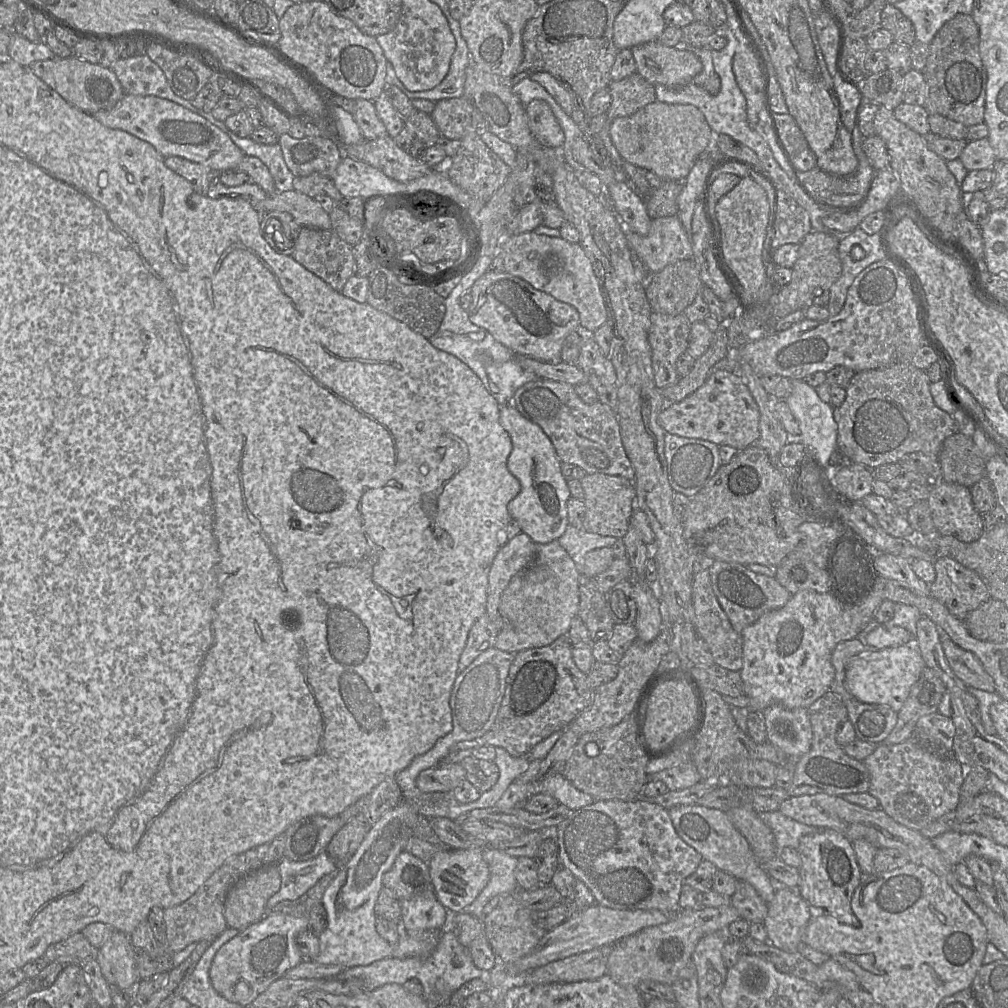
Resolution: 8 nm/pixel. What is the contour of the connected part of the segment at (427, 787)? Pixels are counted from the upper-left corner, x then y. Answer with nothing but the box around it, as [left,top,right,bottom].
[416,763,465,793]

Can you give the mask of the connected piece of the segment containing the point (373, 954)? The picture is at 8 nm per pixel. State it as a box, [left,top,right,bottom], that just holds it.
[313,801,442,968]

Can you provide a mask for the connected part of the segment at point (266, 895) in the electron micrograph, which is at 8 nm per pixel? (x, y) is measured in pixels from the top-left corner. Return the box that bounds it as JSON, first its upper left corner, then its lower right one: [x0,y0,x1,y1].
[224,864,281,931]

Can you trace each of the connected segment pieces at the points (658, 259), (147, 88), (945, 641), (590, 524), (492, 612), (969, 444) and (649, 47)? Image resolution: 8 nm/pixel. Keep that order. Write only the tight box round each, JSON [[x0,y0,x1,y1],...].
[[626,216,693,275],[109,54,203,116],[941,633,996,692],[581,473,636,539],[486,532,536,632],[938,432,986,488],[631,41,702,87]]

